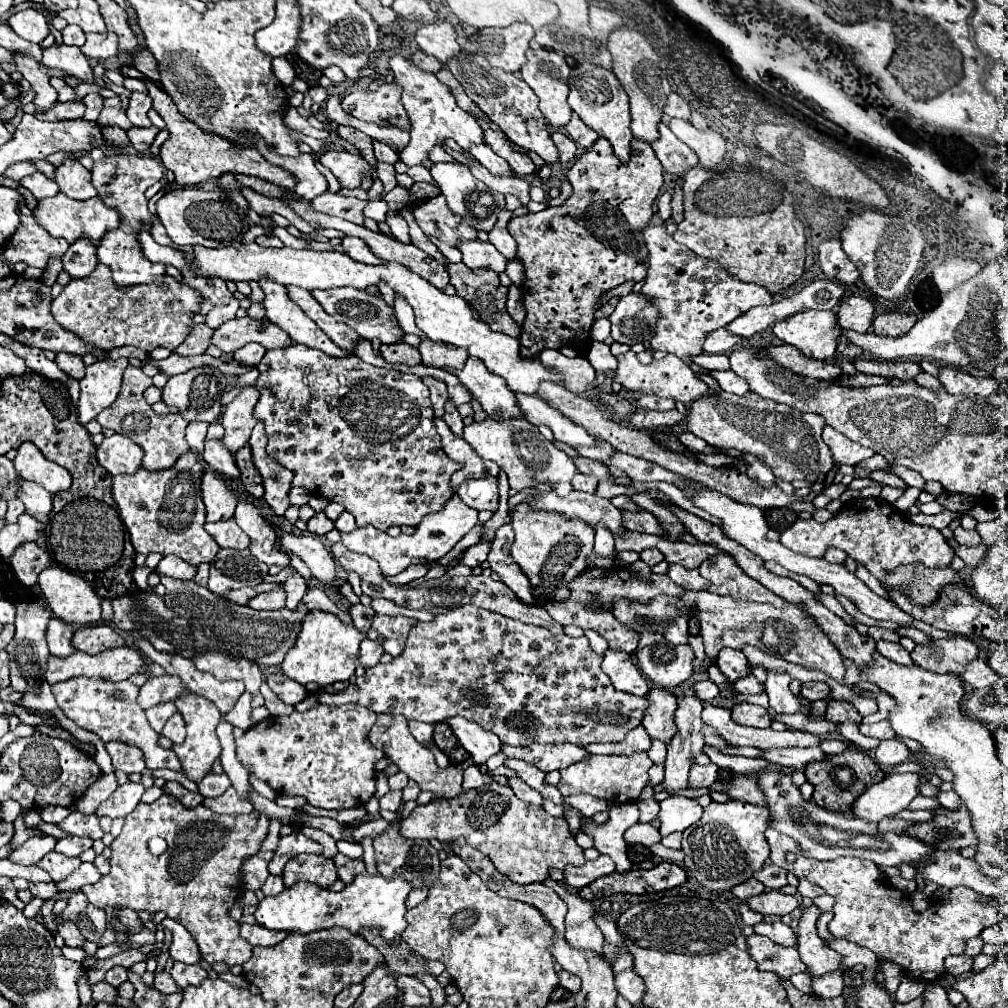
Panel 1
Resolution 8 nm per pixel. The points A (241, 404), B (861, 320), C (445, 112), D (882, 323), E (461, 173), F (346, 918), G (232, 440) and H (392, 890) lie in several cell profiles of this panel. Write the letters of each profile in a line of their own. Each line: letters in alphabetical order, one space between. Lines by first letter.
A G
B
C
D
E
F H

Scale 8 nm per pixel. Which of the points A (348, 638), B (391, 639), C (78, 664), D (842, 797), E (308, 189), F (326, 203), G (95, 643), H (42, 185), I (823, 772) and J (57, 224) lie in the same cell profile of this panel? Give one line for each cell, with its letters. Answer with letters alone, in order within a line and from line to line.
A
B
C
D I
E
F
G
H
J

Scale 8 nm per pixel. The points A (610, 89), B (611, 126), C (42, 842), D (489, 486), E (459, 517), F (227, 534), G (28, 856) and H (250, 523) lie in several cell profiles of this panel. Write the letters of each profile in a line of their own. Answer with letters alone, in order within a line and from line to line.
A B
C G
D
E
F
H

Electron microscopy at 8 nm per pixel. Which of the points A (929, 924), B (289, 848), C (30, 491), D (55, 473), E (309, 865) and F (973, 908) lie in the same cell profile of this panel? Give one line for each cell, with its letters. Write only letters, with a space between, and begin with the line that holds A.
A F
B
C
D
E

